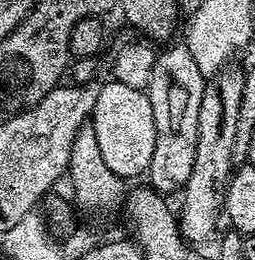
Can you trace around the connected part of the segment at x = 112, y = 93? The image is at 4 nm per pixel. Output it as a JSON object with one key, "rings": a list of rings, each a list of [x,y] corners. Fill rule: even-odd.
{"rings":[[[116,79],[106,82],[100,90],[92,115],[96,142],[100,142],[100,155],[112,169],[112,174],[129,178],[149,169],[152,150],[156,150],[156,104],[150,101],[149,91],[124,86]]]}

